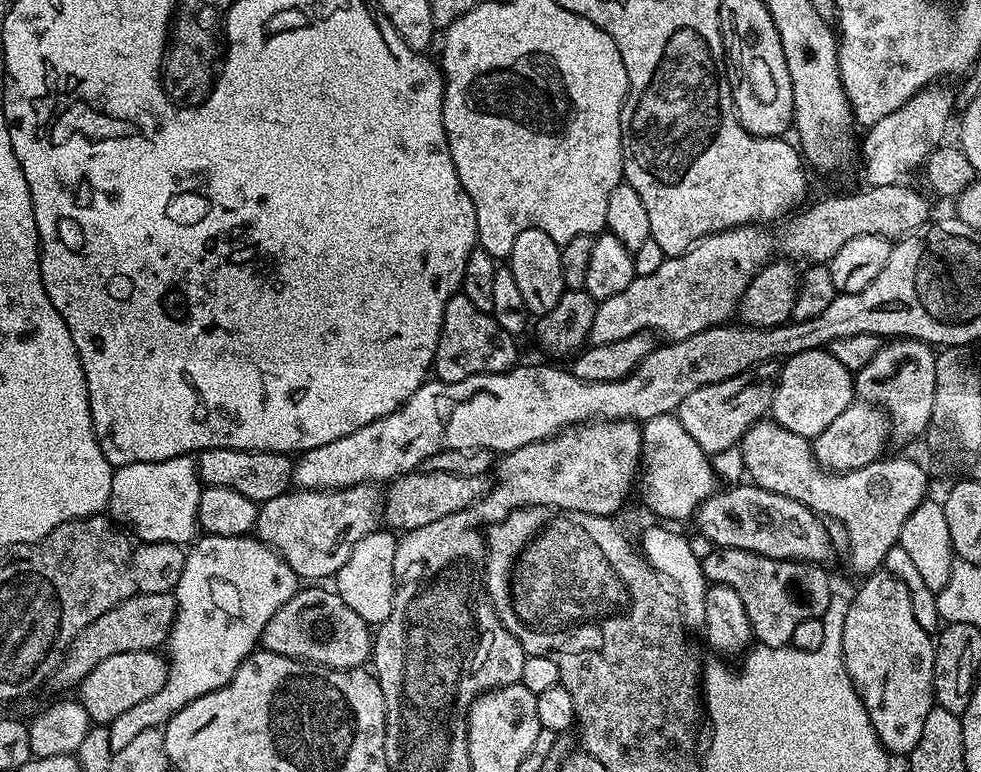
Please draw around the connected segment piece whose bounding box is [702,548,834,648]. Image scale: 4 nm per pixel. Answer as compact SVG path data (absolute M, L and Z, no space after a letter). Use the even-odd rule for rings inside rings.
M716 548L702 562L705 581L725 584L742 598L753 637L771 648L791 645L794 629L806 618L823 617L834 591L821 565L803 560L775 560L746 550Z

